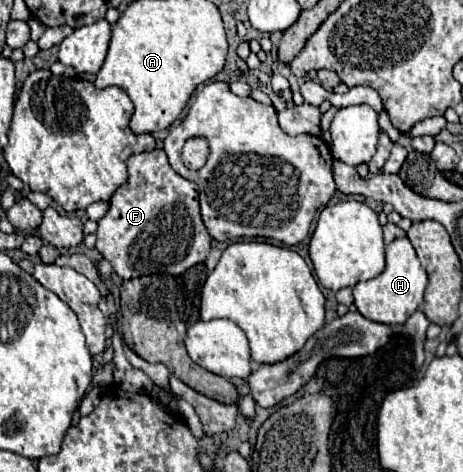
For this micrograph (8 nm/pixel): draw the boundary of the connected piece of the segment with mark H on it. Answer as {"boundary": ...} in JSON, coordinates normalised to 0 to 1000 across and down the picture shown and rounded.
{"boundary":[[[881,502],[851,506],[834,523],[834,570],[816,587],[799,595],[778,595],[765,608],[765,646],[799,680],[816,680],[834,689],[877,684],[877,676],[903,659],[903,646],[916,633],[920,600],[924,600],[920,574],[907,561],[886,506]]]}

